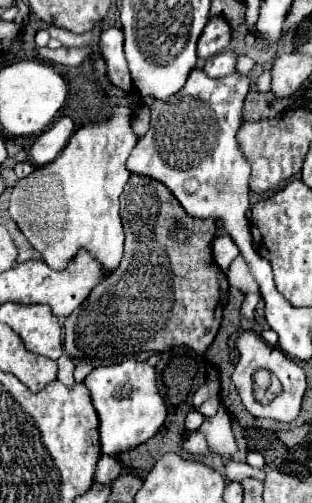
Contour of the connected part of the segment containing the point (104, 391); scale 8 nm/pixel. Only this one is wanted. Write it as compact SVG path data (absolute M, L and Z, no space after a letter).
M124 361L118 365L96 367L86 375L84 385L92 395L100 419L100 449L104 455L118 457L152 439L166 419L166 405L158 393L154 367L144 361Z

